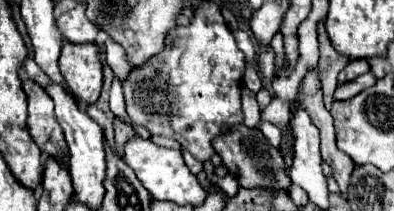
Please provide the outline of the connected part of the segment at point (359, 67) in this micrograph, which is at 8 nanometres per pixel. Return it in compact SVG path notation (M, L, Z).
M352 60L352 62L348 62L346 68L340 72L338 82L340 82L340 84L342 84L342 82L350 82L350 80L358 78L360 74L364 74L364 72L368 72L368 70L370 70L370 66L368 66L366 60Z

